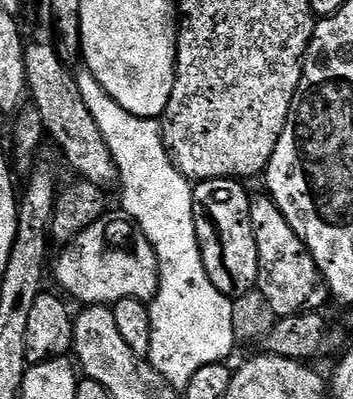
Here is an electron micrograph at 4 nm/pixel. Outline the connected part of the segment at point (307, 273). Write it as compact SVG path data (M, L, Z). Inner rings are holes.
M272 202L251 203L252 230L256 233L256 249L259 252L257 289L265 296L277 318L298 316L305 311L320 311L329 300L328 288L323 285L321 273L310 253L305 251L304 239L287 222L286 215Z

